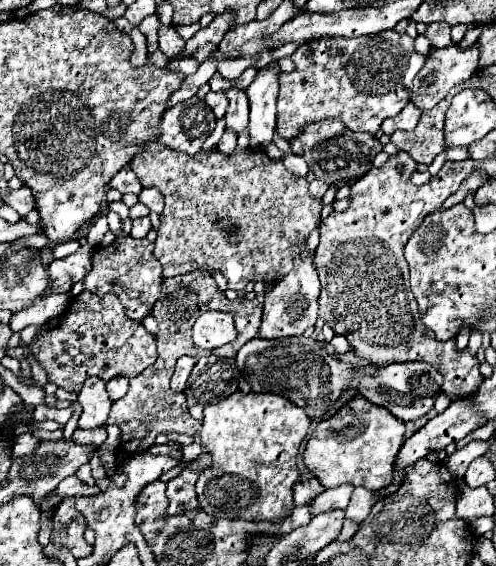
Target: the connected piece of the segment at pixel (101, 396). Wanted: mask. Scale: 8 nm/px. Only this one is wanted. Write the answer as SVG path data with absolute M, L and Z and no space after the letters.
M88 377L82 391L78 393L78 403L82 405L82 415L78 419L80 429L96 429L106 423L112 401L106 393L106 383L102 379Z

